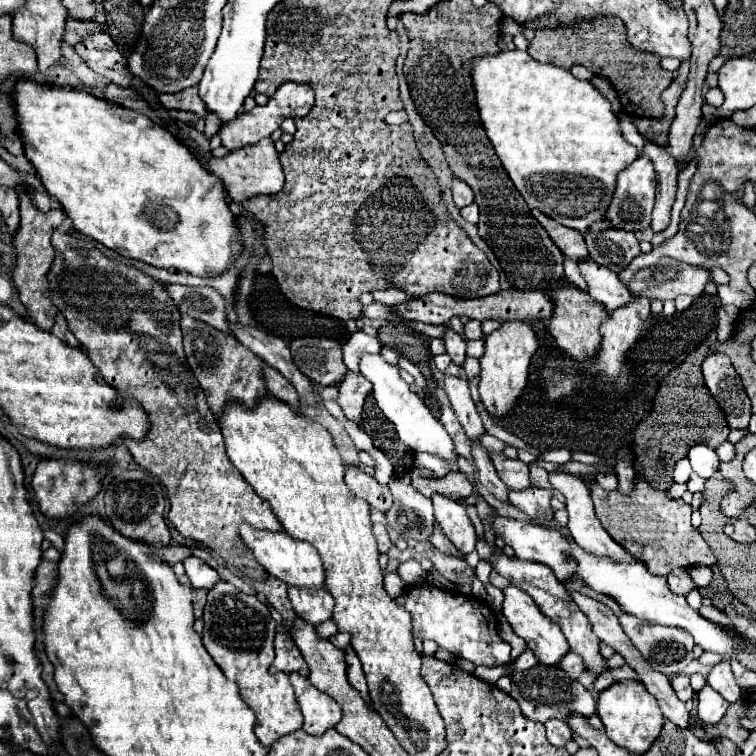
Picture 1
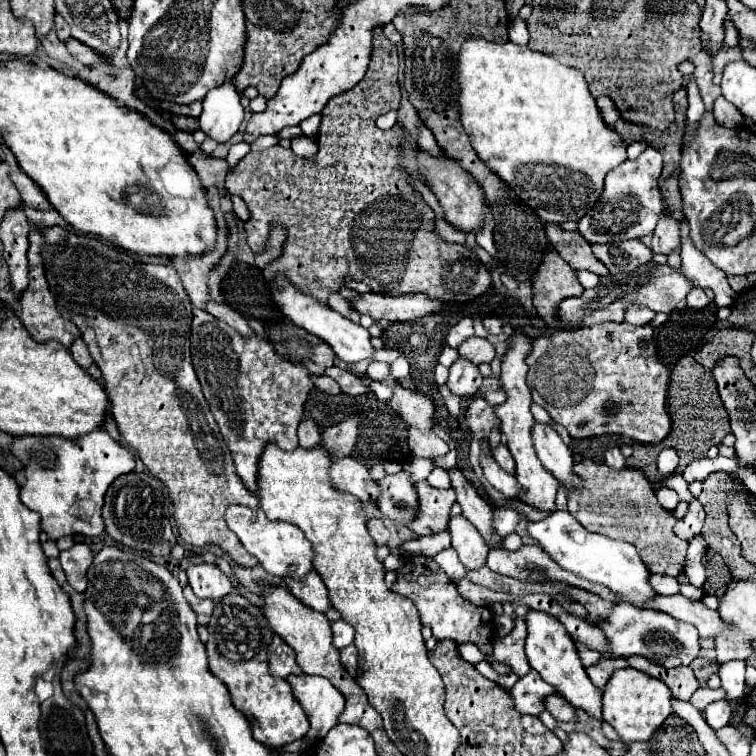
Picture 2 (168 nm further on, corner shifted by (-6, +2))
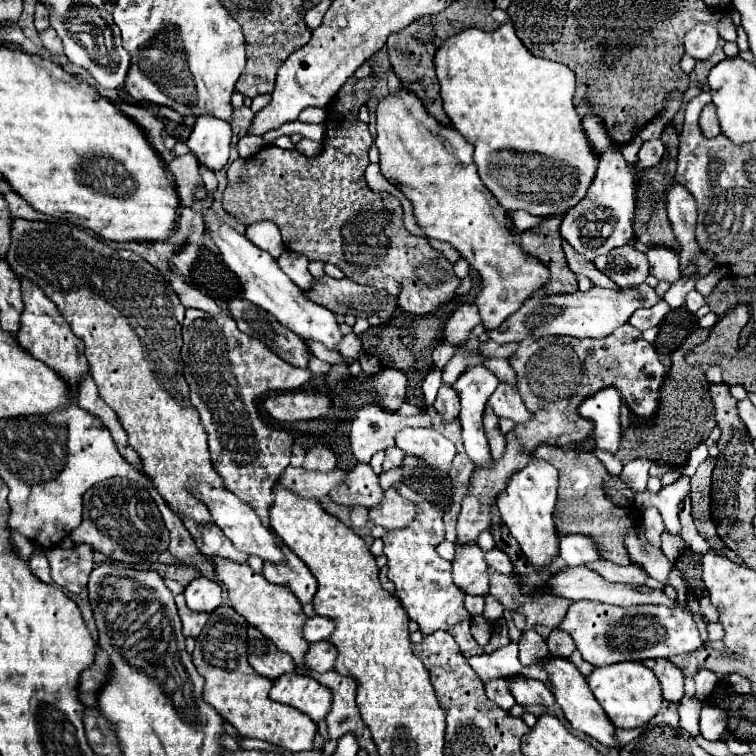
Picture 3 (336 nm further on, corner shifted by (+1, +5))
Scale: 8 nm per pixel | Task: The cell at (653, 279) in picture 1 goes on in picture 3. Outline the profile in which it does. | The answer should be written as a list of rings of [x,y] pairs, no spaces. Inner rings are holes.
[[[641,284],[637,288],[605,290],[593,286],[587,292],[575,294],[537,294],[529,298],[517,312],[513,312],[497,330],[489,332],[489,338],[497,344],[523,342],[525,338],[545,338],[545,336],[573,336],[573,338],[603,338],[623,326],[637,308],[649,308],[657,304],[659,298],[653,288]]]

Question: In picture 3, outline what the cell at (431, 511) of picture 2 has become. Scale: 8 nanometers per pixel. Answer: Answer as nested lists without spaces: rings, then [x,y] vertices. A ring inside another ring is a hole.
[[[389,488],[383,492],[383,500],[377,506],[369,508],[369,518],[377,526],[383,526],[387,530],[397,530],[405,528],[415,518],[415,512],[417,506],[413,502],[399,496],[395,488]]]

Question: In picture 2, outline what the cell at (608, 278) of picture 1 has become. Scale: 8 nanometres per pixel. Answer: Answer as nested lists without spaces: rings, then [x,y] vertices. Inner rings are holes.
[[[634,305],[624,311],[624,321],[632,323],[632,325],[644,325],[644,323],[650,323],[654,319],[654,315],[656,313],[652,309],[646,309],[642,305]]]

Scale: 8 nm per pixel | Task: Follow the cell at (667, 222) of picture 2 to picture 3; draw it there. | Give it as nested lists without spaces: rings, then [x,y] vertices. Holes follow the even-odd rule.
[[[657,246],[657,248],[649,248],[647,256],[649,256],[649,272],[657,280],[665,280],[669,284],[677,282],[679,258],[677,258],[677,254],[673,250]]]

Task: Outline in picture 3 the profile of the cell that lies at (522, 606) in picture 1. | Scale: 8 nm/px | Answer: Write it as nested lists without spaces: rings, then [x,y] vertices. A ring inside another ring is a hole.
[[[549,656],[549,660],[545,660],[545,662],[541,662],[541,664],[543,664],[543,668],[549,672],[549,676],[551,676],[551,682],[553,682],[553,688],[555,688],[553,696],[555,696],[557,704],[561,706],[561,710],[563,710],[567,722],[569,722],[575,730],[589,734],[591,738],[595,738],[595,740],[601,742],[603,746],[621,750],[621,744],[619,744],[617,738],[615,738],[615,726],[613,726],[613,722],[609,722],[609,716],[605,714],[605,710],[601,710],[599,702],[593,698],[593,692],[589,690],[589,686],[587,686],[587,682],[585,682],[585,678],[581,676],[581,672],[579,672],[567,658]]]

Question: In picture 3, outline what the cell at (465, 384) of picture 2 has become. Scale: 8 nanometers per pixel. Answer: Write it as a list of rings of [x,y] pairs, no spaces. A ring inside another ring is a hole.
[[[441,386],[437,400],[433,402],[433,408],[439,416],[443,416],[445,422],[451,422],[459,414],[459,398],[457,392],[451,386]]]

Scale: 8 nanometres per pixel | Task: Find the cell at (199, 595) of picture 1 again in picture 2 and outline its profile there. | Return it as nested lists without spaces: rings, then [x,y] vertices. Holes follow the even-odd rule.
[[[190,585],[184,587],[184,597],[186,597],[188,603],[192,605],[192,609],[196,611],[196,615],[198,615],[198,625],[206,625],[206,623],[210,621],[214,603],[212,603],[210,599],[200,599],[200,597],[196,597],[196,595],[192,593],[192,587],[190,587]]]

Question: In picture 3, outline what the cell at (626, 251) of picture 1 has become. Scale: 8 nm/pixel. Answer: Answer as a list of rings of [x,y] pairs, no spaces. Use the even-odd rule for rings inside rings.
[[[631,244],[613,248],[613,252],[599,256],[595,260],[595,268],[609,276],[619,288],[639,286],[649,276],[649,264],[645,254]]]

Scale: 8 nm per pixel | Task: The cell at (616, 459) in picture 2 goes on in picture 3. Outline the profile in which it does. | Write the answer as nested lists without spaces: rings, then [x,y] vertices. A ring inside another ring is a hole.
[[[613,388],[599,390],[597,394],[589,396],[579,412],[583,418],[593,420],[593,436],[597,448],[607,452],[617,452],[621,440],[621,422],[619,422],[619,406],[621,394]]]

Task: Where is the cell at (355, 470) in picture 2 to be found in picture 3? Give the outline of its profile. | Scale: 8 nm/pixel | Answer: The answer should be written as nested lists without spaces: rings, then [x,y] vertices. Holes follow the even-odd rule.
[[[287,466],[279,474],[277,482],[281,482],[281,486],[285,486],[287,490],[293,490],[293,494],[299,494],[299,498],[321,498],[331,488],[341,486],[343,478],[345,478],[345,470],[339,468],[321,474],[321,472],[307,472],[303,468]]]

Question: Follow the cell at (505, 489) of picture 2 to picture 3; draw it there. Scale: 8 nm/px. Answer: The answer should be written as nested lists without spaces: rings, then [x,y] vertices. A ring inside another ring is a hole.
[[[469,366],[461,378],[457,378],[457,382],[453,384],[453,390],[457,390],[457,396],[459,396],[459,402],[461,402],[461,412],[459,412],[459,422],[461,422],[461,430],[463,430],[463,444],[465,444],[465,452],[469,454],[469,458],[479,464],[479,466],[489,466],[493,462],[491,454],[489,454],[489,444],[487,444],[487,438],[485,438],[485,432],[483,432],[483,422],[481,422],[481,416],[483,416],[483,410],[485,410],[485,404],[489,400],[489,396],[493,394],[493,390],[497,388],[499,380],[497,376],[487,370],[485,366]]]

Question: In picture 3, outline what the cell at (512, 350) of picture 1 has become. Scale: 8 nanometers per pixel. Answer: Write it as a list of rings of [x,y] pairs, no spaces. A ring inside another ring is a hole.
[[[531,456],[529,464],[521,472],[511,476],[505,492],[497,500],[501,520],[509,526],[511,536],[519,542],[523,554],[527,554],[527,560],[539,568],[549,566],[551,560],[557,558],[557,534],[553,524],[557,480],[559,480],[559,474],[555,466]]]

